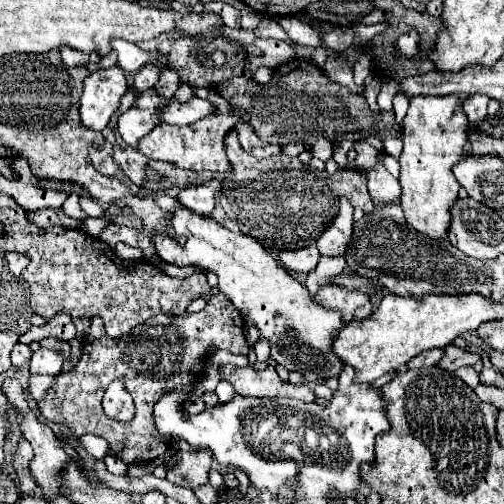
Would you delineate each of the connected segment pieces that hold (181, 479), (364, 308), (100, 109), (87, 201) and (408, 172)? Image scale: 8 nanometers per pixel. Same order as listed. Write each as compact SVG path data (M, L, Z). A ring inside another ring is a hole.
M209 450L177 452L165 464L167 480L195 490L197 486L207 482L207 472L211 468L211 460L213 460L213 454L209 454Z
M325 284L317 290L313 300L325 308L343 312L343 322L361 322L369 318L371 300L369 294L359 290L347 290L339 284Z
M119 66L97 70L85 78L79 116L85 128L101 132L113 112L119 108L121 96L127 92L127 82Z
M81 197L79 199L80 207L86 212L88 217L99 218L105 215L103 208L89 197Z
M469 94L413 96L403 120L403 152L399 156L399 182L403 188L401 206L407 224L431 238L443 238L447 234L451 206L457 200L459 182L455 180L451 168L463 158L463 144L467 142L469 120L463 112L463 102L467 98Z

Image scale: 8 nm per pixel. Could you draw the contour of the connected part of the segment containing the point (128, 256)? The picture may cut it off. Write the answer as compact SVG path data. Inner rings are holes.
M121 242L115 246L115 254L117 254L119 258L123 258L123 260L137 260L137 258L143 256L139 248L131 248L131 246L121 244Z

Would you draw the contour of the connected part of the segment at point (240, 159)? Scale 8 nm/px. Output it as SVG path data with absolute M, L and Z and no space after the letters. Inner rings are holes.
M231 132L225 138L225 150L233 164L233 174L213 174L221 182L221 206L227 218L235 220L241 232L257 238L267 250L295 250L315 244L319 234L323 234L333 218L337 216L337 198L343 194L353 206L361 206L365 212L373 210L375 204L367 192L367 176L359 170L339 170L337 174L317 174L309 164L299 162L291 156L273 156L259 160L249 156Z

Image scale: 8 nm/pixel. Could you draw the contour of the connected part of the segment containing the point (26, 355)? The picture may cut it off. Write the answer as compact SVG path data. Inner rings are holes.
M17 344L13 350L11 350L11 364L13 366L23 366L31 360L31 348L27 344Z

